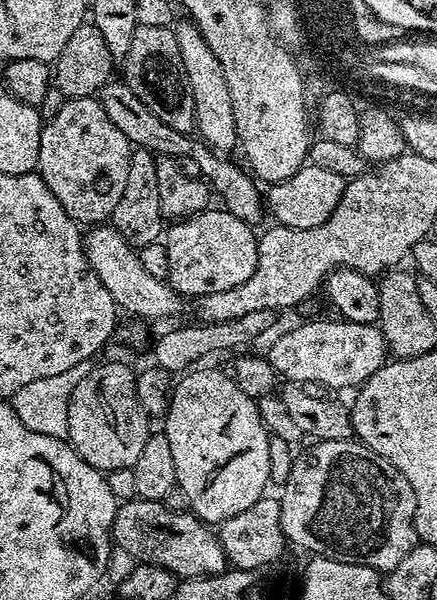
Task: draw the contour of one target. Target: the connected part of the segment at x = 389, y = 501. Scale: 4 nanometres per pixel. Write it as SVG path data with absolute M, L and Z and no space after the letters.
M354 437L319 439L309 445L311 447L303 455L295 457L280 494L280 521L287 540L293 546L295 543L311 551L309 554L314 557L364 565L379 573L396 569L396 565L400 565L400 561L404 561L404 557L408 557L410 550L419 542L414 531L416 497L404 473L391 467L388 460Z

